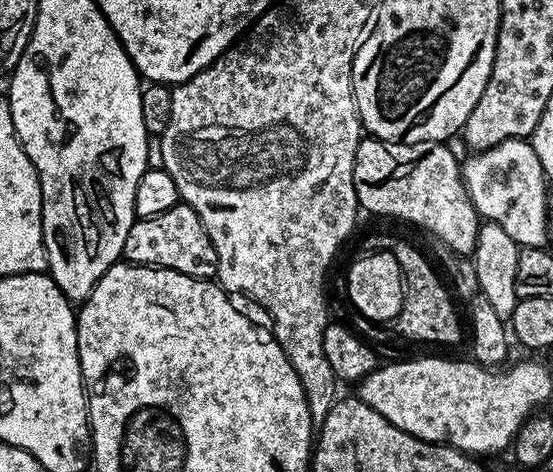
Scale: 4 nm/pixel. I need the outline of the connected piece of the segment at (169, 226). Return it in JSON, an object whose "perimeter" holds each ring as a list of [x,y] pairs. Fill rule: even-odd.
{"perimeter":[[[183,203],[170,207],[170,211],[162,211],[162,215],[142,217],[134,222],[130,235],[126,235],[122,257],[134,265],[154,265],[201,279],[216,277],[214,243],[210,243],[210,235],[206,235],[202,219]]]}

